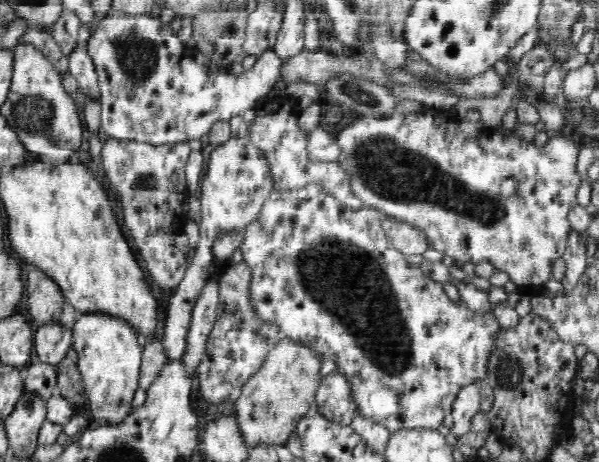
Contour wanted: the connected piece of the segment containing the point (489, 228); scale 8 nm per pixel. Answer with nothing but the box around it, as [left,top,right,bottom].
[335,107,582,286]

